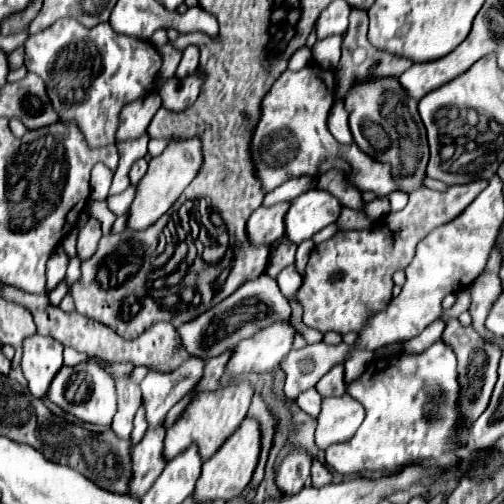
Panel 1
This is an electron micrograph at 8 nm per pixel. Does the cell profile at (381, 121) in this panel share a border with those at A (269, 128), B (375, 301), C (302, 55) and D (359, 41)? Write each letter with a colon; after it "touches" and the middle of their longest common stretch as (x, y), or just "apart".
A: touches (381, 161)
B: touches (416, 189)
C: apart
D: touches (368, 79)

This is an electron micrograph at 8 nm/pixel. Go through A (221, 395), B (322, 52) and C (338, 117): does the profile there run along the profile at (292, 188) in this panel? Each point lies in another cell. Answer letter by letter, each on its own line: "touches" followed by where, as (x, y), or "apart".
A: apart
B: apart
C: apart

